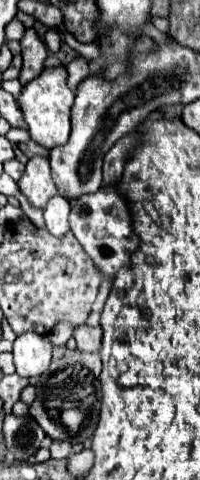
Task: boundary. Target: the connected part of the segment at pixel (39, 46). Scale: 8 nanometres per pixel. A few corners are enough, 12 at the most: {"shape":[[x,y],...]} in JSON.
{"shape":[[34,28],[26,30],[22,44],[24,64],[18,80],[26,86],[42,74],[48,58],[46,44]]}

